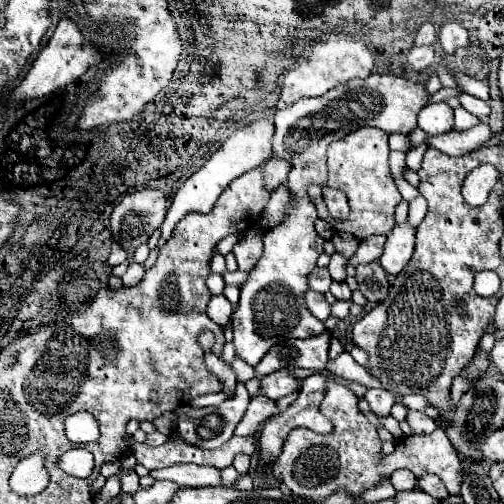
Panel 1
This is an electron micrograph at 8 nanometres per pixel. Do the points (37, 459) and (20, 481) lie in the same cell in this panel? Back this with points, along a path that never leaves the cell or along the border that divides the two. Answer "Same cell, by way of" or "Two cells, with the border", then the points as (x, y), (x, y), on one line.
Same cell, by way of (29, 470)

